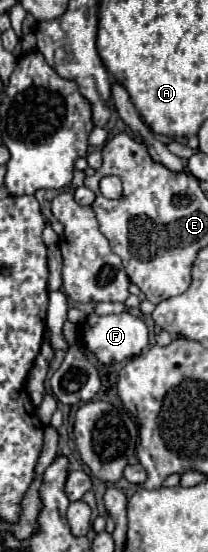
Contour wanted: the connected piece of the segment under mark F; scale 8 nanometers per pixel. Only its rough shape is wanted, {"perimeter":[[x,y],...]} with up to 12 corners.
{"perimeter":[[129,312],[87,316],[83,346],[99,362],[141,354],[149,328]]}

